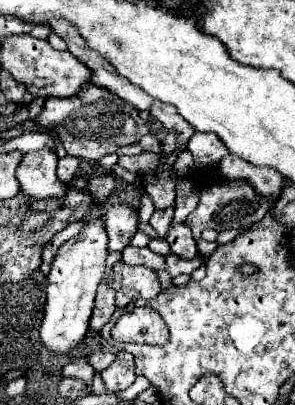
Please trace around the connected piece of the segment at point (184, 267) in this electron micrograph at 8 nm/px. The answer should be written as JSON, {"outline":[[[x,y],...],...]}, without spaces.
{"outline":[[[168,254],[166,258],[166,272],[176,278],[180,274],[192,274],[192,270],[196,270],[202,264],[202,258],[194,258],[194,260],[180,260],[176,254]]]}

